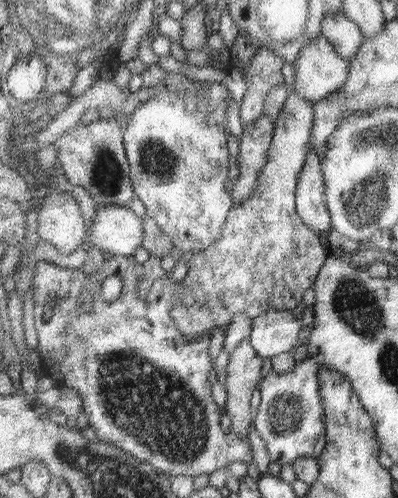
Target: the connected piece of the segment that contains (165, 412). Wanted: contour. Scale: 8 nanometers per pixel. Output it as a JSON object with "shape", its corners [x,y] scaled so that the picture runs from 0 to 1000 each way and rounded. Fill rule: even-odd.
{"shape":[[[284,514],[279,524],[271,528],[264,550],[244,548],[234,566],[221,566],[221,552],[209,548],[206,540],[166,540],[156,534],[143,534],[136,526],[108,522],[93,532],[85,544],[83,574],[88,582],[88,651],[93,659],[95,693],[93,703],[111,719],[118,735],[116,749],[133,761],[153,763],[158,773],[173,779],[186,779],[191,787],[206,797],[209,811],[206,819],[221,835],[224,855],[239,865],[244,884],[254,888],[269,888],[286,892],[289,898],[307,902],[314,910],[329,914],[329,918],[344,920],[349,926],[369,928],[384,940],[402,944],[410,952],[422,954],[427,960],[445,956],[505,956],[505,952],[535,952],[545,944],[575,936],[578,930],[588,928],[636,928],[636,912],[626,898],[626,886],[618,876],[603,876],[585,863],[570,869],[560,863],[555,847],[555,835],[563,825],[555,823],[555,815],[535,803],[530,795],[530,771],[525,769],[525,747],[535,743],[535,727],[530,715],[525,715],[525,691],[530,691],[528,671],[513,671],[503,679],[487,679],[487,683],[467,683],[455,671],[440,641],[435,641],[435,606],[440,602],[460,602],[462,596],[462,570],[457,566],[435,566],[435,560],[425,556],[427,544],[415,544],[405,538],[405,516],[379,514],[364,528],[349,530],[334,522],[334,516],[317,514]],[[299,552],[312,566],[309,590],[304,598],[289,602],[289,606],[269,606],[264,598],[254,594],[254,572],[266,554]],[[359,566],[379,566],[379,576],[369,584],[369,592],[354,590],[354,570]],[[211,572],[234,572],[231,590],[234,596],[214,596],[214,610],[204,614],[198,610],[201,590],[206,590],[206,578]],[[141,588],[146,596],[138,614],[133,616],[133,635],[113,647],[108,639],[108,618],[118,608],[123,590]]]}

